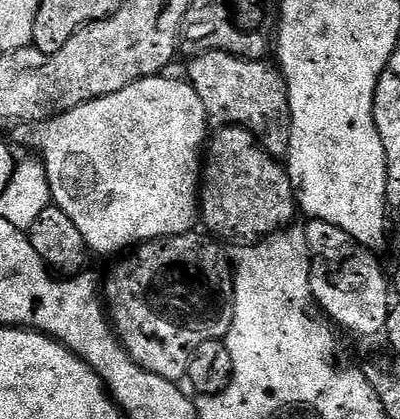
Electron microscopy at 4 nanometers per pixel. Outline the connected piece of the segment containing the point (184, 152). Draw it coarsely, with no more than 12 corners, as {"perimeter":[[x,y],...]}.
{"perimeter":[[168,75],[27,123],[92,252],[188,234],[209,118]]}

